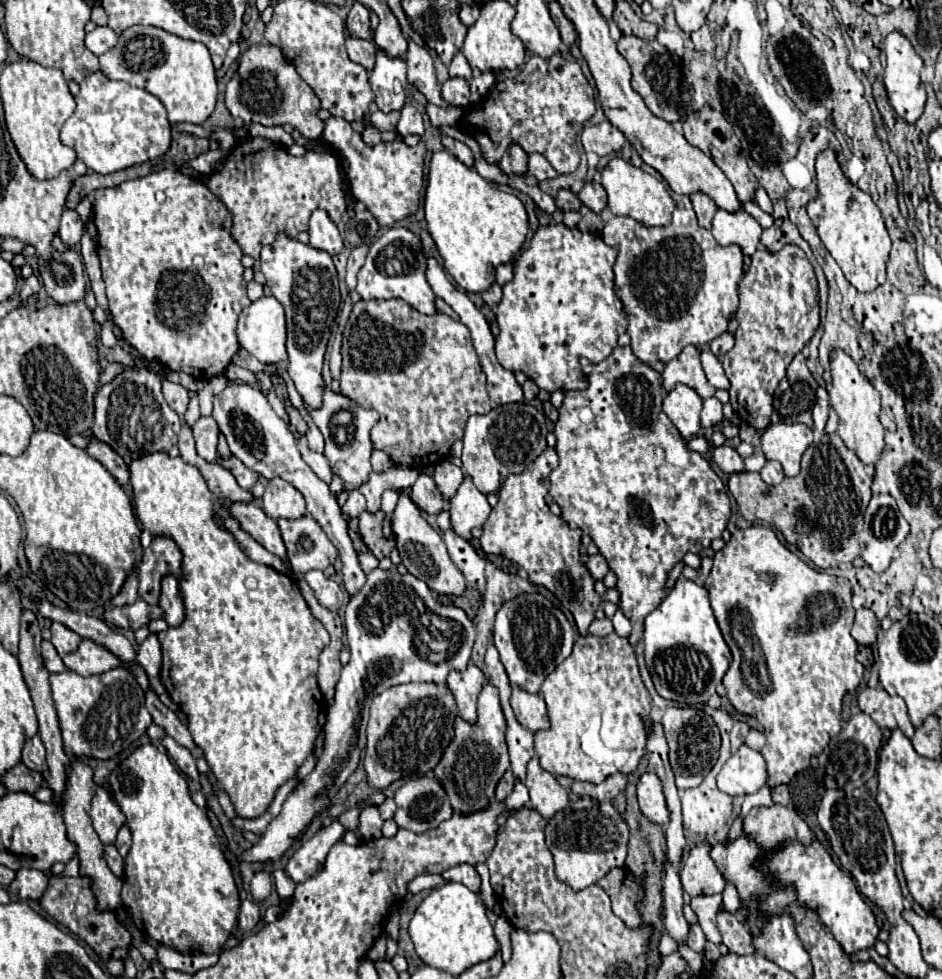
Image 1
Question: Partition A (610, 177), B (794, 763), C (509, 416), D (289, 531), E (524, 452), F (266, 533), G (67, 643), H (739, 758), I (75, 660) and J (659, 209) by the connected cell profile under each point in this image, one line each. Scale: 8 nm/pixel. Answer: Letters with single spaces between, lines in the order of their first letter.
A J
B
C E
D
F
G
H
I

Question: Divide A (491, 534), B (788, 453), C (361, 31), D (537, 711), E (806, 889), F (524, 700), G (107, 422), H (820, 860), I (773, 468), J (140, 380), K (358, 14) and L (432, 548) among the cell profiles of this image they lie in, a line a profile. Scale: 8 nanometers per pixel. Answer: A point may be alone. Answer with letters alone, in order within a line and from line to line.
A
B
C K
D F
E H
G J
I
L

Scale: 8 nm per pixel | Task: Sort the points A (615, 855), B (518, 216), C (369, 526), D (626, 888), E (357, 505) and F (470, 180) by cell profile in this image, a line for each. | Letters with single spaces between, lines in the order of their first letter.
A
B F
C
D
E

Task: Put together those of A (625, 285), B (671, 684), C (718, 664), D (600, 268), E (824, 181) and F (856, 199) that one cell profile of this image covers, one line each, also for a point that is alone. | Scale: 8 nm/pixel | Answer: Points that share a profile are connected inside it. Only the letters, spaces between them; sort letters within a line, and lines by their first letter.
A
B C
D
E F

